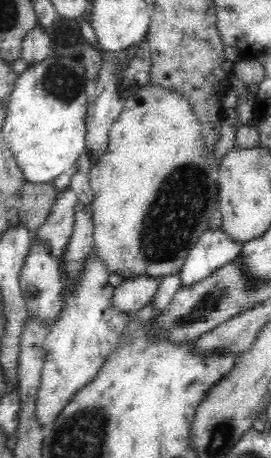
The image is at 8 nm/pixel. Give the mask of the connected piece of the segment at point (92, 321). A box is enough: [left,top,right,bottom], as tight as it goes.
[35,250,131,431]

